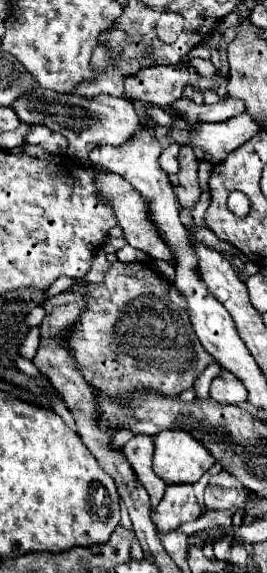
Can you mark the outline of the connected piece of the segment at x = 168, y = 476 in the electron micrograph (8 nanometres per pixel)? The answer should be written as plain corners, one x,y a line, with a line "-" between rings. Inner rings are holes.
167,429
155,437
153,471
165,483
195,483
213,463
211,451
185,429

